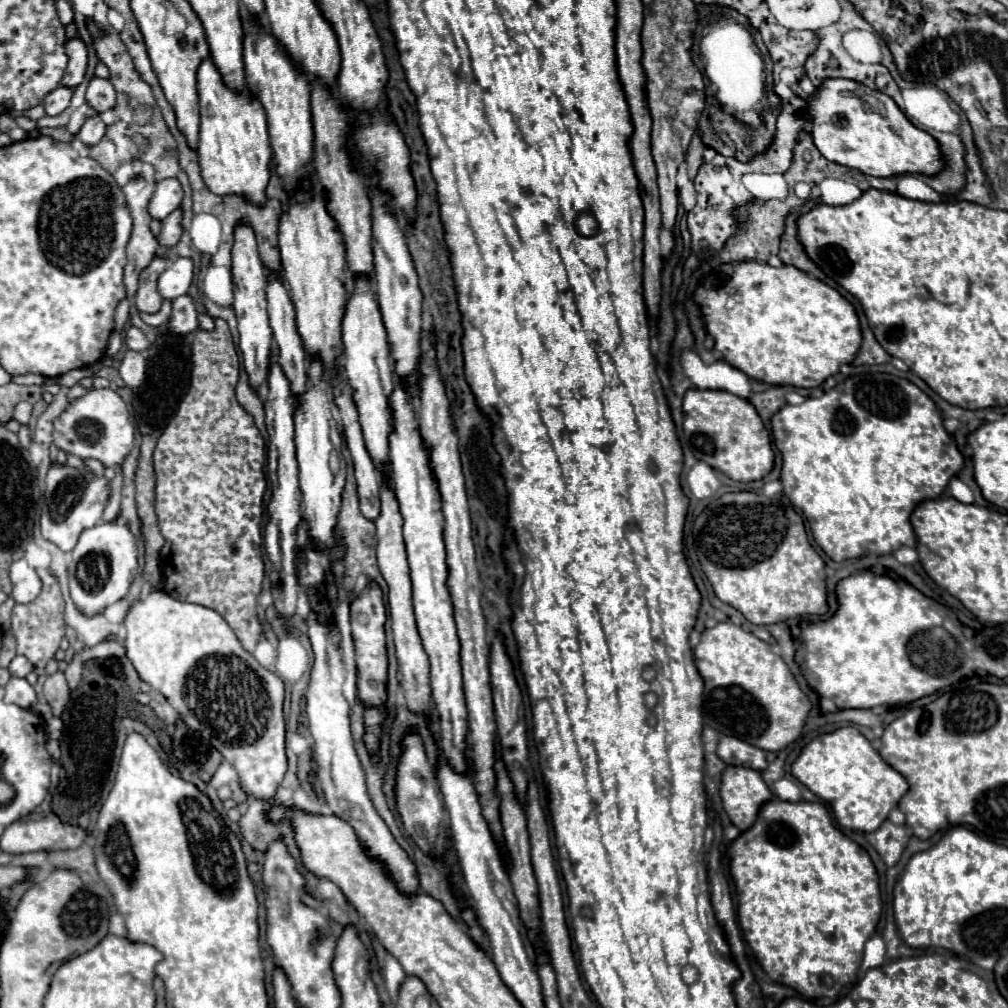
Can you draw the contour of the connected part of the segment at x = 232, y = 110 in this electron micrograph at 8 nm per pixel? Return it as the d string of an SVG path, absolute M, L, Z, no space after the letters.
M208 57L198 69L200 97L200 139L198 163L206 187L216 195L238 195L256 207L266 203L266 185L270 179L272 149L268 141L266 113L248 93L234 95L224 83L212 59Z

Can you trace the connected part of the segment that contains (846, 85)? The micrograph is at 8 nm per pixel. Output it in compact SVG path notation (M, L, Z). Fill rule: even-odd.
M824 79L808 99L806 113L812 123L812 139L818 151L832 163L858 169L874 177L904 173L934 175L942 169L942 153L932 135L916 129L898 105L884 93L872 91L850 79ZM862 93L876 99L876 107L862 101Z

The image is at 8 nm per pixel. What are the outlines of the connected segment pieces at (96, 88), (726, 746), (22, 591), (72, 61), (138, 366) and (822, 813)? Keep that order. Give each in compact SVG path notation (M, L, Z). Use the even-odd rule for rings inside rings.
M94 77L86 89L86 103L98 113L112 109L116 103L116 91L114 91L112 83L108 79Z
M722 737L718 743L718 757L726 763L726 765L744 765L756 771L764 771L766 769L766 751L740 741L736 737Z
M18 559L10 565L10 581L12 581L12 595L10 597L16 603L34 601L42 589L40 577L24 559Z
M76 37L66 43L66 55L68 55L68 67L62 77L62 85L74 89L78 83L82 83L84 73L86 73L86 47L84 43Z
M126 351L124 359L120 361L118 373L120 373L122 381L130 389L140 387L144 383L144 375L146 375L146 361L144 361L144 357L140 353L136 353L136 351Z
M766 801L754 825L728 845L728 857L730 877L736 885L738 923L772 981L796 989L806 999L834 999L844 985L856 981L864 943L874 935L882 911L878 875L870 855L832 823L826 805Z

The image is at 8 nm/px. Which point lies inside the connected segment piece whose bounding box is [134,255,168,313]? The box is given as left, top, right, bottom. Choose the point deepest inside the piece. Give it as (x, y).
(147, 299)

